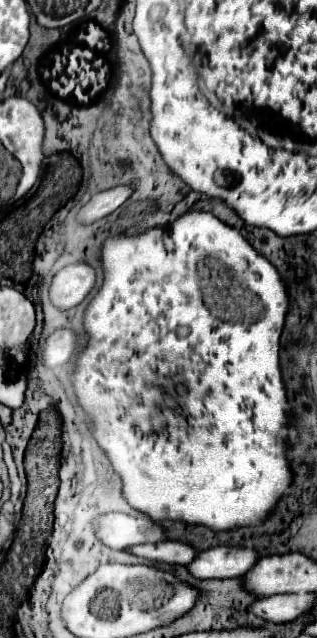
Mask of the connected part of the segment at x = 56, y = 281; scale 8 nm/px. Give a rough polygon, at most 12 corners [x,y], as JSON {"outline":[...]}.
{"outline":[[71,264],[51,282],[49,298],[69,310],[93,290],[89,264]]}

